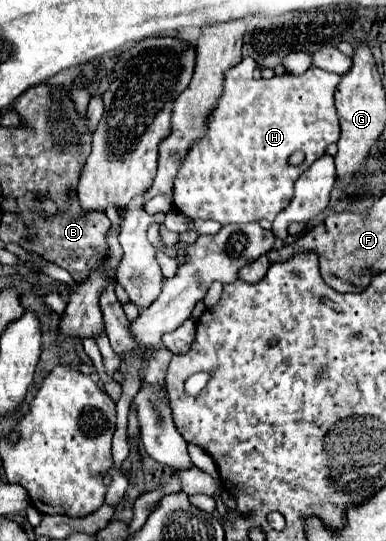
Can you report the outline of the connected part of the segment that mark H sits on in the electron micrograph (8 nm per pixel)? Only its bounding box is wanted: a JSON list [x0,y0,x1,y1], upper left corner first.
[175,57,339,226]

